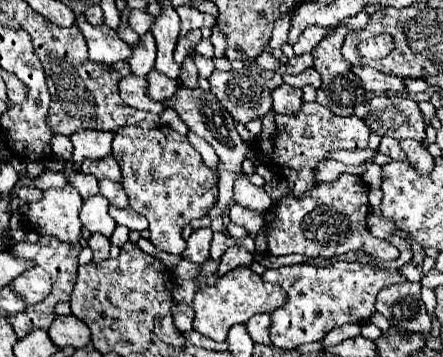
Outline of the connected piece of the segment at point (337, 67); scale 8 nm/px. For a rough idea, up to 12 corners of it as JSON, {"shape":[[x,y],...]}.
{"shape":[[336,27],[314,49],[322,77],[318,103],[352,115],[366,91],[340,53],[350,27]]}

